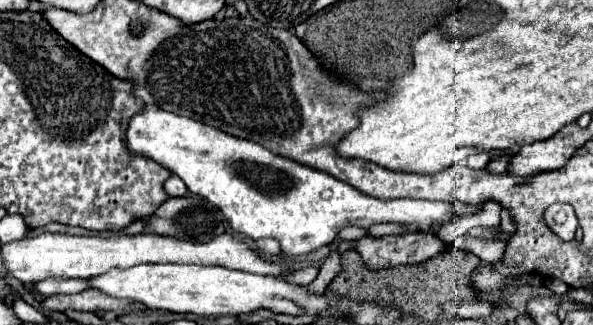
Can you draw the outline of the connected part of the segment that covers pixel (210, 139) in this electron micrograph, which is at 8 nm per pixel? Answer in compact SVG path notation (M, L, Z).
M144 108L142 114L136 114L130 120L128 148L136 154L144 154L156 160L158 164L168 168L172 174L178 174L190 192L202 196L204 200L208 200L210 204L222 210L222 214L226 216L234 232L248 238L266 238L266 236L276 238L286 256L302 256L302 254L312 252L314 248L326 246L336 238L338 230L346 226L368 228L380 222L400 222L400 224L416 222L420 224L420 230L436 232L440 226L450 222L456 214L476 214L480 210L480 208L468 208L468 206L454 206L446 202L426 202L426 200L408 200L408 198L384 202L378 198L370 198L326 172L320 172L316 168L298 164L290 158L272 154L270 150L266 150L264 146L252 140L230 136L198 120L184 118L172 112L164 112L164 110L154 112L152 108Z

